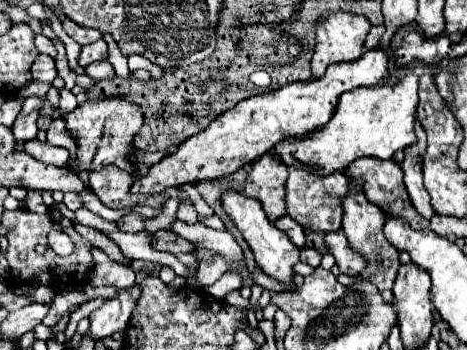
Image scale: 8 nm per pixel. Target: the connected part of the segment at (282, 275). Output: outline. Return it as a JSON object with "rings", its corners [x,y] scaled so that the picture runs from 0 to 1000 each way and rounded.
{"rings":[[[484,549],[475,560],[475,589],[484,600],[484,611],[493,617],[493,629],[505,640],[505,651],[518,663],[518,674],[527,680],[527,691],[535,697],[540,720],[544,720],[544,737],[552,749],[552,760],[561,766],[565,783],[574,783],[578,794],[591,794],[600,806],[608,806],[612,817],[625,811],[625,760],[642,743],[642,714],[617,686],[617,674],[600,657],[591,657],[587,640],[574,634],[565,600],[561,600],[561,583],[544,566],[531,566],[522,554],[510,554],[510,549]]]}

